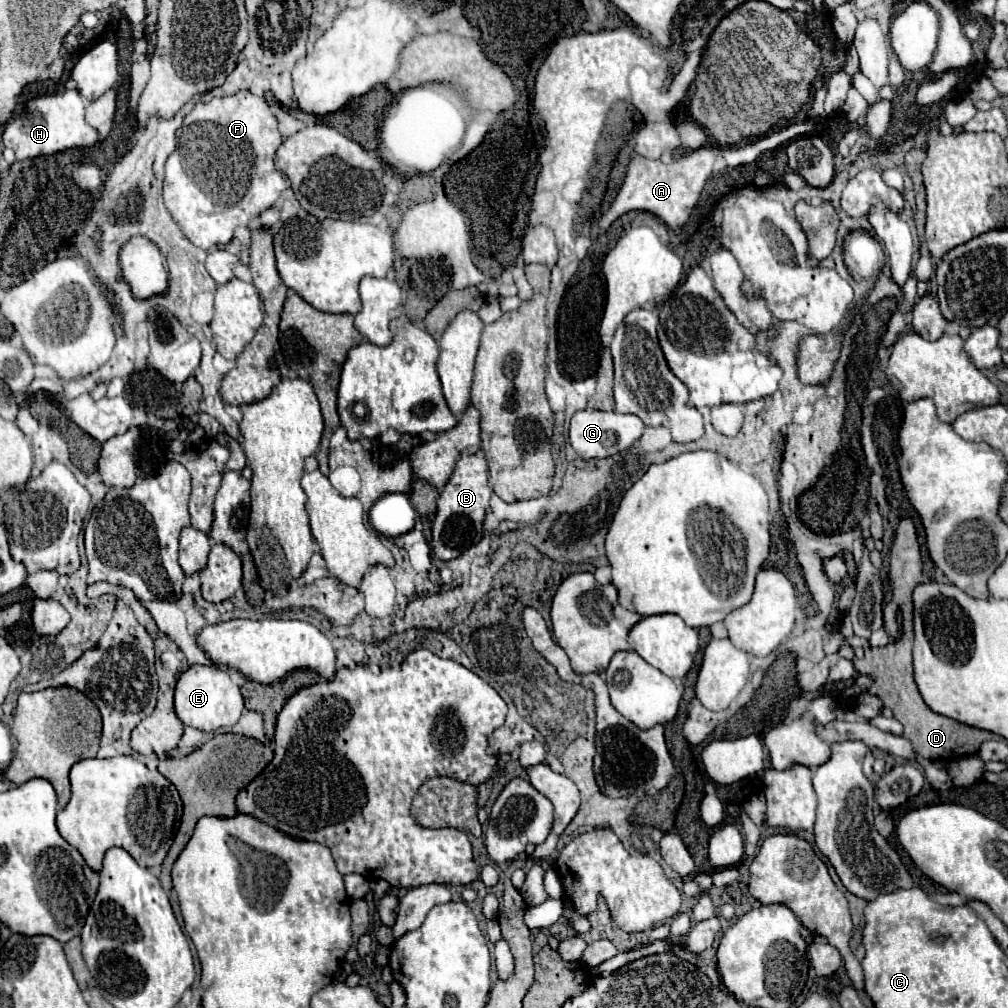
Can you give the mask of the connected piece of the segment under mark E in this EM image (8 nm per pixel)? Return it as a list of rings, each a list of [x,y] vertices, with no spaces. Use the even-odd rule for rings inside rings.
[[[192,665],[184,671],[176,683],[176,715],[186,727],[196,727],[202,731],[216,731],[226,725],[238,723],[244,699],[240,687],[230,679],[230,675],[214,665]]]

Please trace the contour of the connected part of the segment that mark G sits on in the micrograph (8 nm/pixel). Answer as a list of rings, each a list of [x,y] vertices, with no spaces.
[[[582,409],[570,419],[570,443],[574,451],[582,459],[610,457],[620,451],[630,449],[644,433],[644,423],[636,415],[622,415],[616,411],[598,411],[598,409]]]

